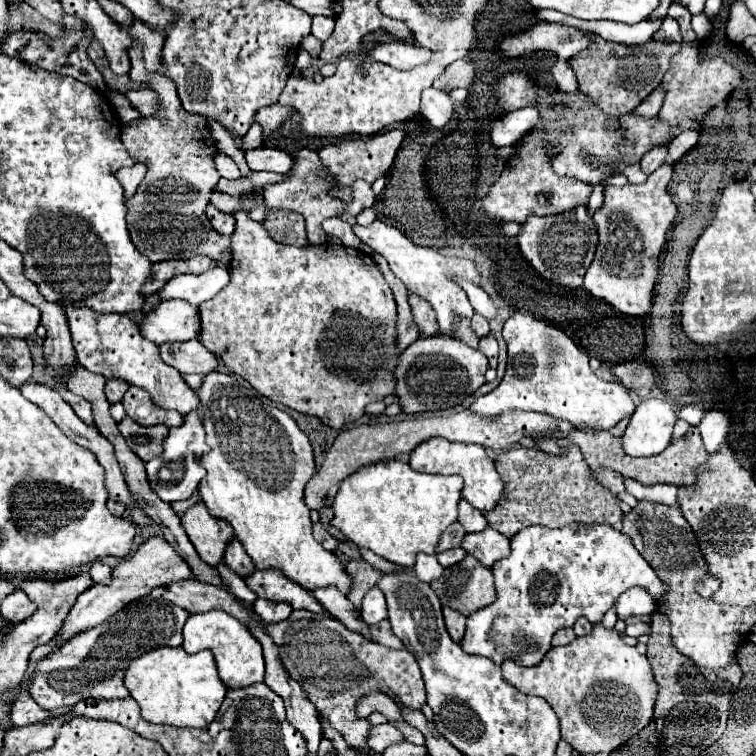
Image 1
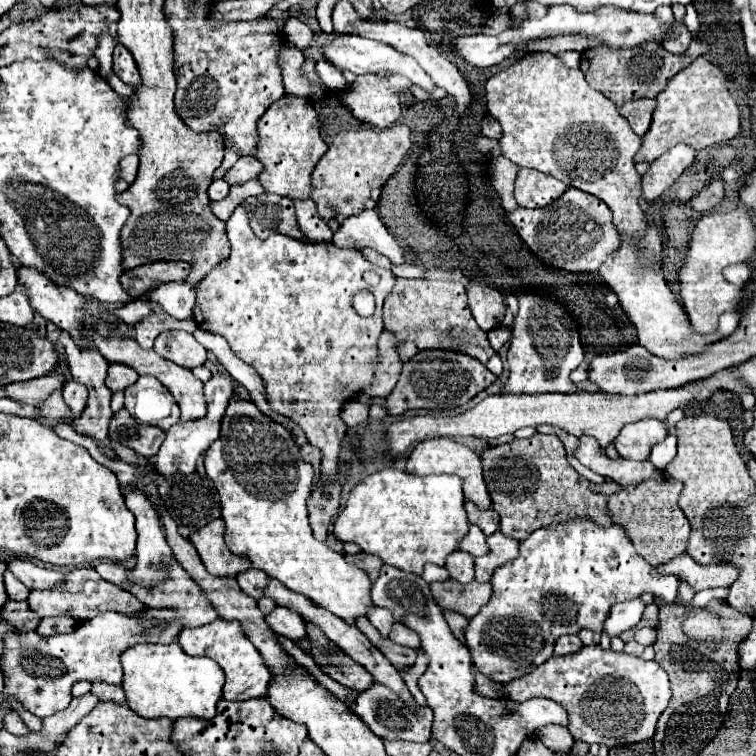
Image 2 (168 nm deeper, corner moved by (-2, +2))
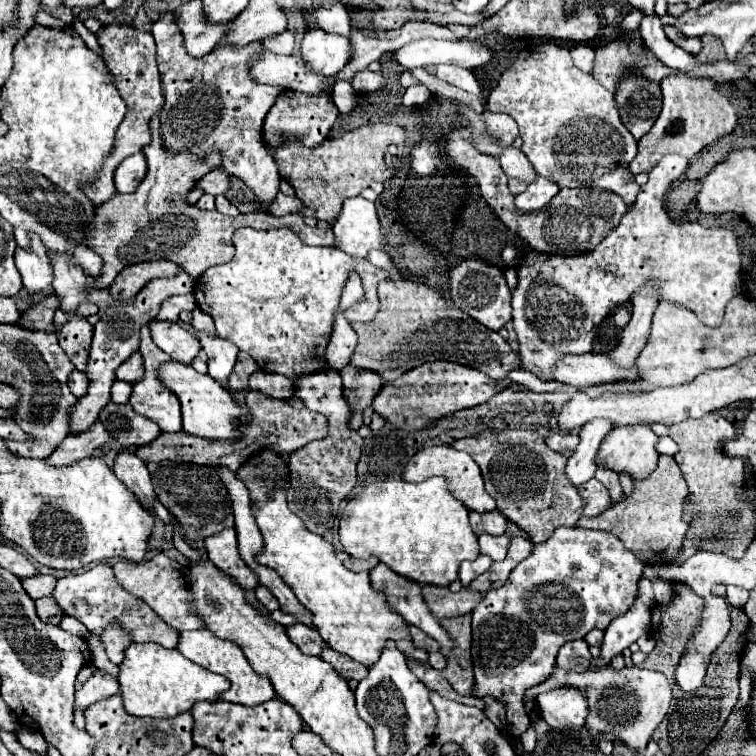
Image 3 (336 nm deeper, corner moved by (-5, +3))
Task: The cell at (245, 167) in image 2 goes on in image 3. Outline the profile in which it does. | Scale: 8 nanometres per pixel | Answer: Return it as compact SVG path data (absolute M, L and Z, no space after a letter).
M212 169L212 173L206 173L204 179L198 179L198 181L196 181L196 187L202 189L204 193L208 193L208 195L220 195L220 193L224 193L226 187L228 187L228 179L230 179L230 177L228 177L224 171Z

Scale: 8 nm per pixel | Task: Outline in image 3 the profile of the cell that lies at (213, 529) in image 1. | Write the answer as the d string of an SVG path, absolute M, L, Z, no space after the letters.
M226 529L216 537L206 537L204 545L208 551L210 563L214 563L222 573L230 575L242 589L254 591L258 587L256 575L244 565L238 553L238 539L234 529Z

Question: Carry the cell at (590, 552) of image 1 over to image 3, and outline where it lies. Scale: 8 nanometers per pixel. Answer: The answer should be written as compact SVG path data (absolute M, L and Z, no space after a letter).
M562 527L556 529L548 541L534 545L532 555L512 569L508 581L500 589L490 589L482 597L480 605L472 611L474 695L494 697L504 703L508 727L514 737L520 737L530 725L530 717L524 711L524 693L550 677L562 645L582 639L592 629L606 629L612 619L624 615L628 607L632 607L642 567L644 563L634 553L624 549L622 541L612 533Z

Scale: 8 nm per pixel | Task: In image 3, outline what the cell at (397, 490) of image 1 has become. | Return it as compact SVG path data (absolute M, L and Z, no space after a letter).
M442 477L422 483L398 479L368 485L344 507L340 543L350 557L378 557L394 573L420 585L438 587L448 587L456 581L460 563L474 561L480 555L478 539L468 523L468 509L452 499L448 483Z

